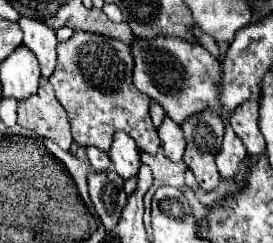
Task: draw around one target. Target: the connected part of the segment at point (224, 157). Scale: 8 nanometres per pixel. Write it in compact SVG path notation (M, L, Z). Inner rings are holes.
M226 123L224 143L222 143L222 149L220 149L218 159L216 159L216 165L218 165L218 171L220 171L222 179L234 181L236 175L240 173L242 161L244 161L246 157L248 157L248 151L246 151L244 143L240 143L240 139L234 135L232 127Z

